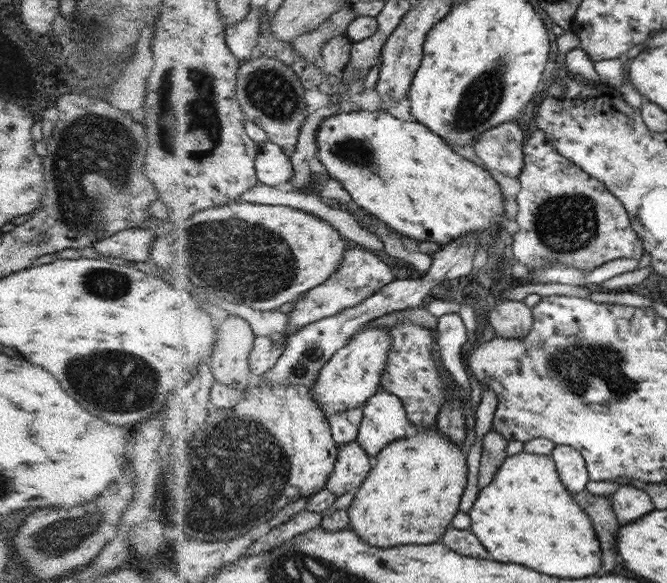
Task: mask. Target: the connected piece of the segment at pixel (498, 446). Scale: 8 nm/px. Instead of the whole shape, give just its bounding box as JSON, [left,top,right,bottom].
[478,430,508,490]

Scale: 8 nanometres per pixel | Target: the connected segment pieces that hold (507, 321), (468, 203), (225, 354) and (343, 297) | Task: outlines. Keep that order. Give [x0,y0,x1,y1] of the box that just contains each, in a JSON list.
[[488,300,533,338],[318,111,506,246],[210,315,256,395],[288,245,396,335]]

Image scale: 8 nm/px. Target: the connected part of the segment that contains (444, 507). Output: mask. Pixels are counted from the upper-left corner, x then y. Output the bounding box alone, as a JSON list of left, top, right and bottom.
[350,423,466,548]

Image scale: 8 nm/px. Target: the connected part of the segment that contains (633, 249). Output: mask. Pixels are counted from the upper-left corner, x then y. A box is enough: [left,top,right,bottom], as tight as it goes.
[511,130,646,274]

